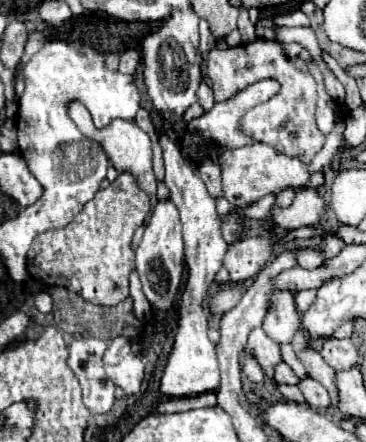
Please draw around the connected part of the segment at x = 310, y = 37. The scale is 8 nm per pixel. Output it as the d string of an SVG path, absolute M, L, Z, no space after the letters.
M278 28L276 30L278 42L298 42L302 48L306 48L312 54L314 62L322 62L320 58L320 46L316 40L316 34L312 28Z

